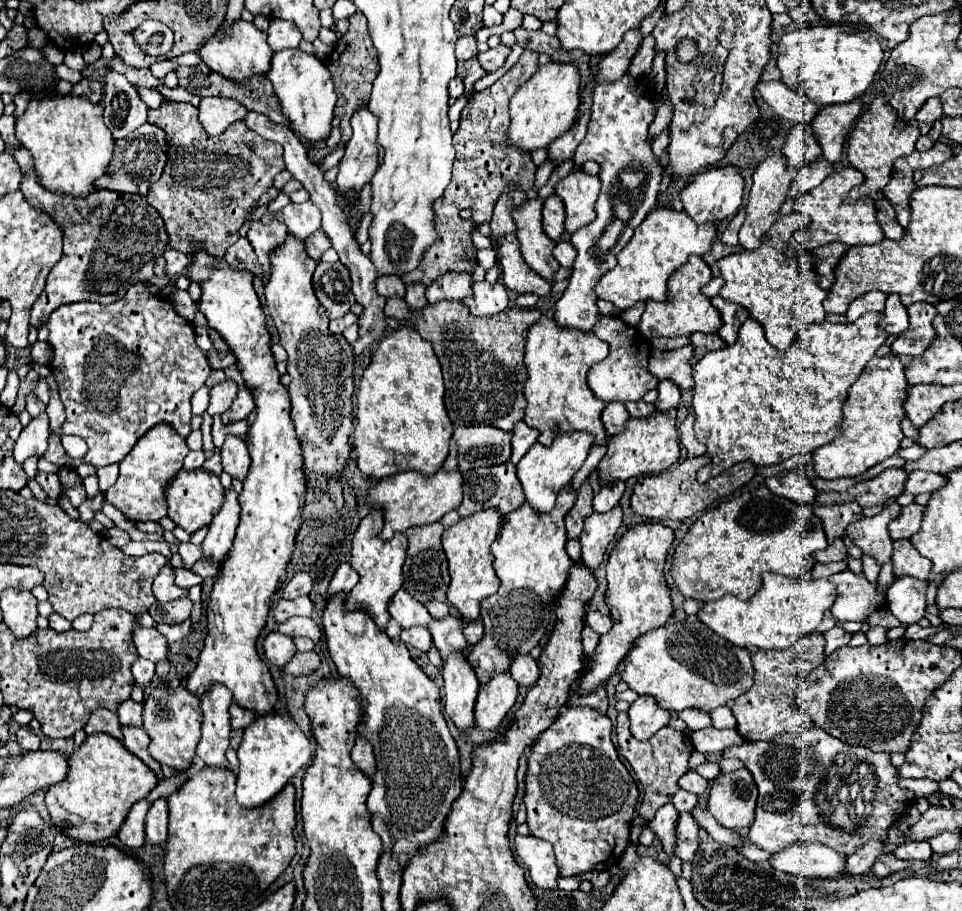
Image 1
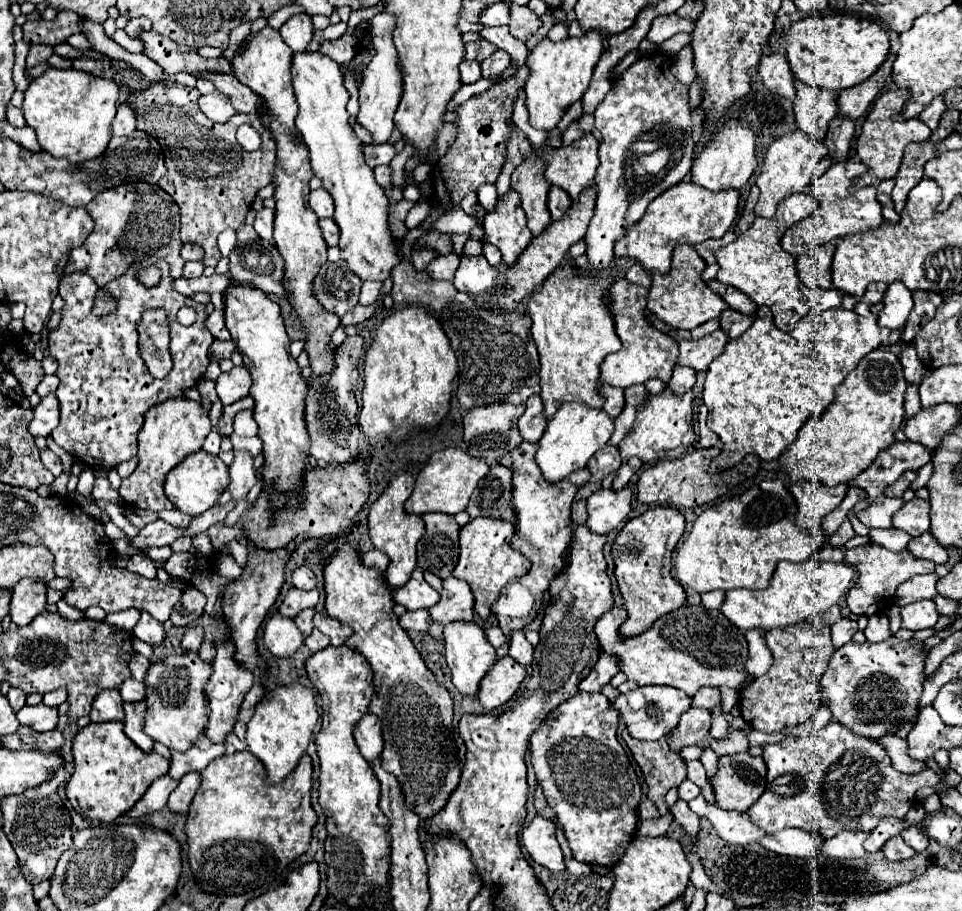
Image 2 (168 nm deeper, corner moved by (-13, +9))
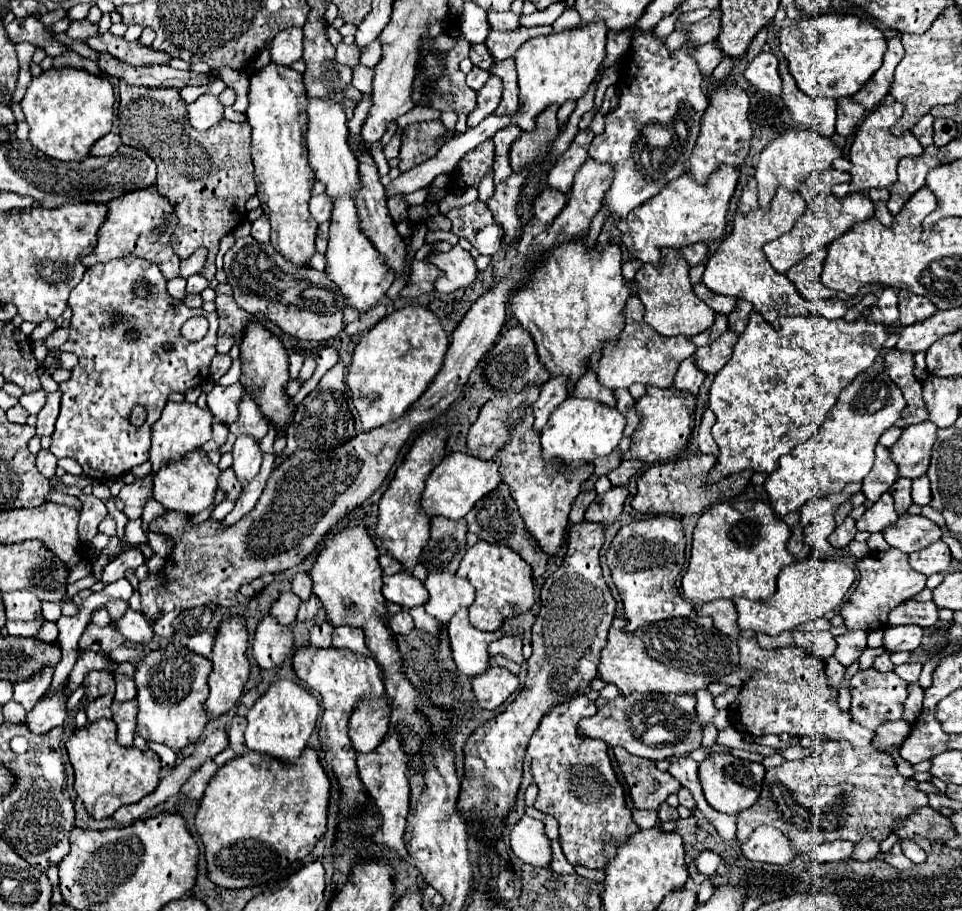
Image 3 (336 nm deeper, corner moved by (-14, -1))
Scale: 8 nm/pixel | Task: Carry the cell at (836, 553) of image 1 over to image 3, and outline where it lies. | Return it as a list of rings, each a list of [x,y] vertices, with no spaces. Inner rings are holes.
[[[848,516],[846,520],[844,520],[844,524],[842,526],[838,526],[832,534],[830,534],[830,538],[828,538],[828,542],[834,546],[834,548],[846,548],[852,540],[854,540],[854,534],[856,534],[858,530],[856,530],[856,524],[854,524],[854,520]]]

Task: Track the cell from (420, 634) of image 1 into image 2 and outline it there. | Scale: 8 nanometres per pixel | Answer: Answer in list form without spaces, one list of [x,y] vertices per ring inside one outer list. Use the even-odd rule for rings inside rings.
[[[429,610],[405,612],[403,616],[399,616],[399,624],[401,624],[405,630],[427,632],[427,628],[429,628]]]

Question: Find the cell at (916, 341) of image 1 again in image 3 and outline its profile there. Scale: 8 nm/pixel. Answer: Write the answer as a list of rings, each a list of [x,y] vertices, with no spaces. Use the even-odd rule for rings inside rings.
[[[900,290],[898,298],[900,298],[900,326],[910,326],[938,312],[938,308],[928,298],[916,296],[908,290]]]

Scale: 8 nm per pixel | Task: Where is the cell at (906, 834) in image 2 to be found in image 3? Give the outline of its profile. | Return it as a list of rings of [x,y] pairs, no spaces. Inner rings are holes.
[[[902,840],[902,852],[914,862],[914,864],[922,864],[926,860],[926,852],[914,842],[914,840]]]

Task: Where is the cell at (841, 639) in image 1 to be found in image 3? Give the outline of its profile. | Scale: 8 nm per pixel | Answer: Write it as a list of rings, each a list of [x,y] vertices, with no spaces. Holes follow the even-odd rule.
[[[846,632],[842,636],[836,636],[836,642],[838,642],[838,648],[834,652],[834,658],[840,664],[850,666],[864,652],[864,648],[866,648],[866,634],[864,632]]]

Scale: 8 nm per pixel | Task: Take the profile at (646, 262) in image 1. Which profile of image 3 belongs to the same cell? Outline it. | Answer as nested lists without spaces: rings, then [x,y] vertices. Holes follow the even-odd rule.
[[[720,166],[720,170],[710,178],[708,186],[696,184],[690,174],[680,176],[678,180],[670,182],[670,186],[666,186],[658,196],[640,206],[640,210],[632,210],[632,214],[628,214],[624,222],[618,222],[624,246],[628,248],[632,258],[658,266],[660,250],[664,246],[682,248],[692,246],[696,242],[722,240],[726,236],[726,214],[736,184],[738,172],[730,166]]]

